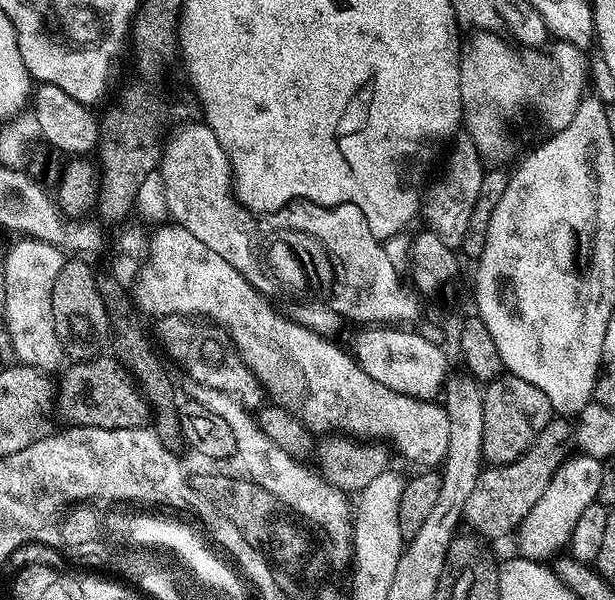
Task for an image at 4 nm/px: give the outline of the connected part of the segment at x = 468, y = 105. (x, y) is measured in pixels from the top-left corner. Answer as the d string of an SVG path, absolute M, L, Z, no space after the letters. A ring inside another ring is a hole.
M477 31L461 54L461 115L463 129L489 163L505 163L513 153L513 129L493 121L493 109L505 121L534 117L545 131L567 127L586 96L589 61L586 50L558 40L553 61L524 61L497 33Z

